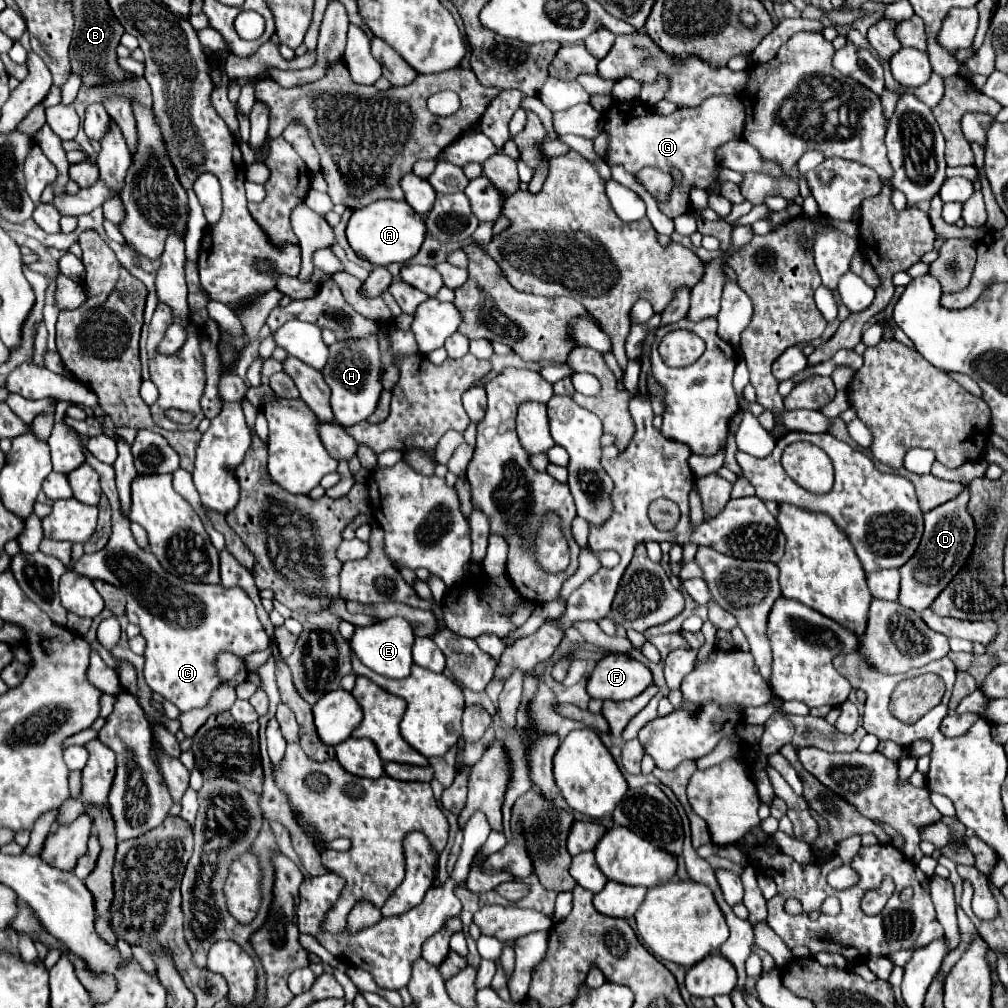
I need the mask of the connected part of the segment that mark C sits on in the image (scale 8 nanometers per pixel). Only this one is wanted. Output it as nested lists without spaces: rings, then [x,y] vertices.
[[[85,451],[87,463],[101,477],[101,489],[107,495],[113,511],[113,533],[105,549],[83,555],[73,571],[89,577],[101,579],[119,587],[127,599],[127,619],[139,625],[141,635],[147,643],[145,647],[145,667],[143,677],[153,693],[171,701],[179,711],[191,711],[207,707],[211,693],[221,685],[221,677],[215,667],[219,653],[229,651],[241,659],[249,653],[263,651],[269,645],[269,637],[263,631],[255,603],[239,587],[187,583],[179,577],[167,573],[157,557],[149,549],[141,549],[131,533],[129,517],[121,511],[119,495],[115,487],[115,471],[111,465],[97,461],[89,451]]]

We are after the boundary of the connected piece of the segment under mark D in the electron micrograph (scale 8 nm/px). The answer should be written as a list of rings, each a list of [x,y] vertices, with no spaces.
[[[969,483],[955,499],[925,513],[925,533],[919,543],[919,549],[911,557],[911,561],[907,561],[899,569],[901,571],[899,603],[903,607],[913,609],[917,613],[921,613],[921,609],[927,609],[967,563],[975,545],[975,535],[977,535],[973,517],[967,511],[967,503],[969,503]]]

